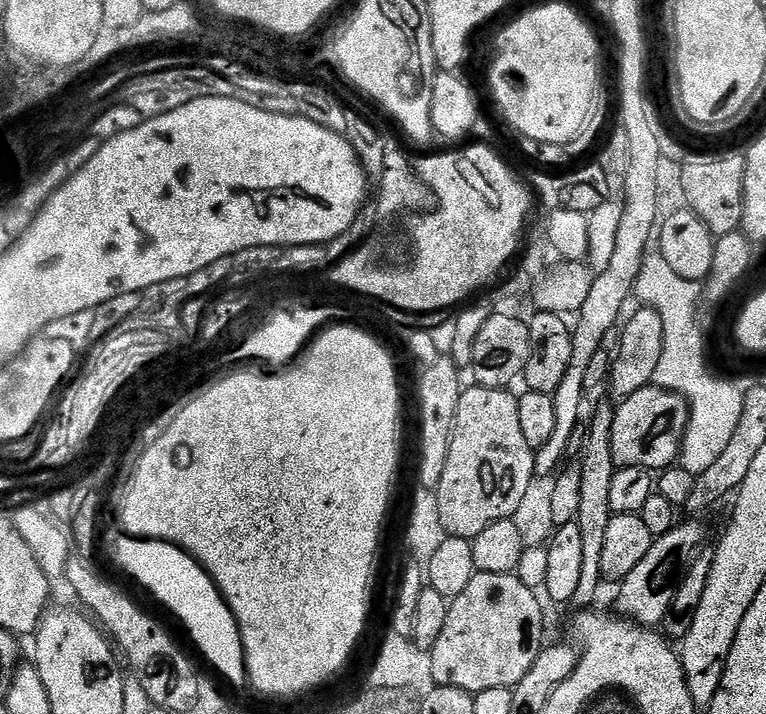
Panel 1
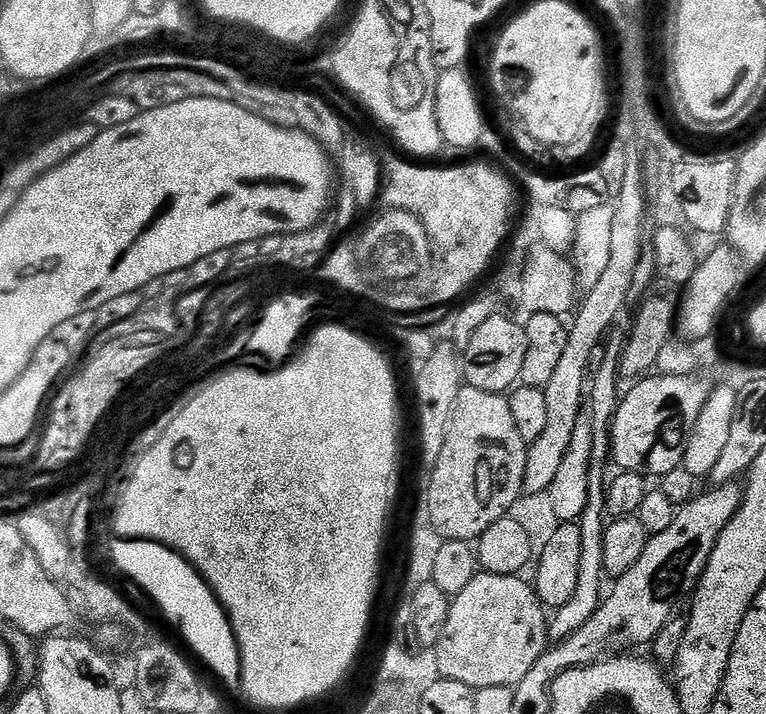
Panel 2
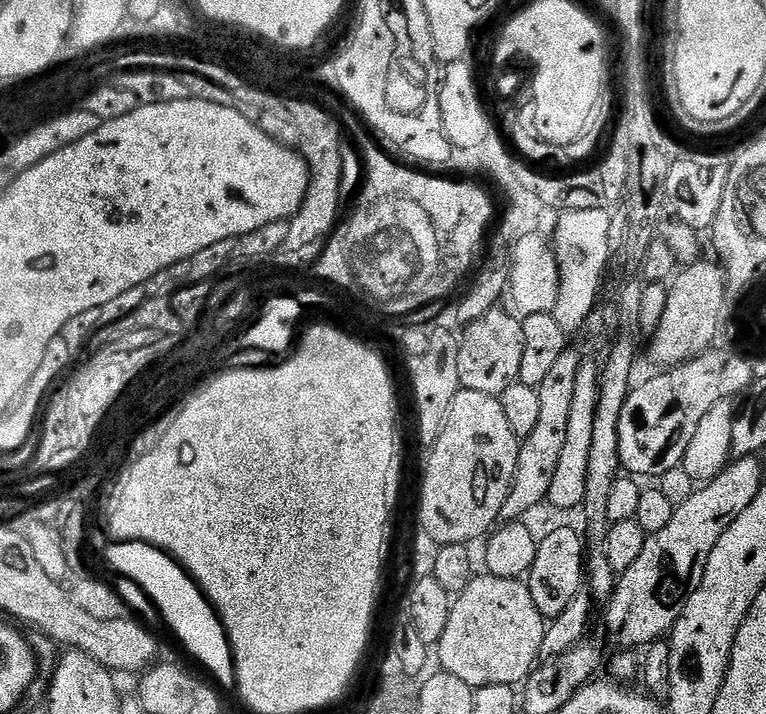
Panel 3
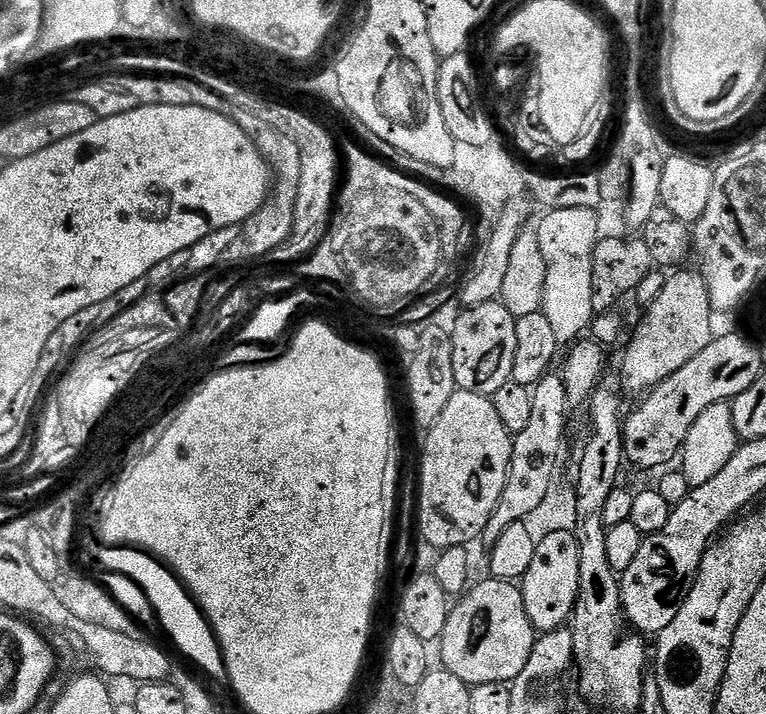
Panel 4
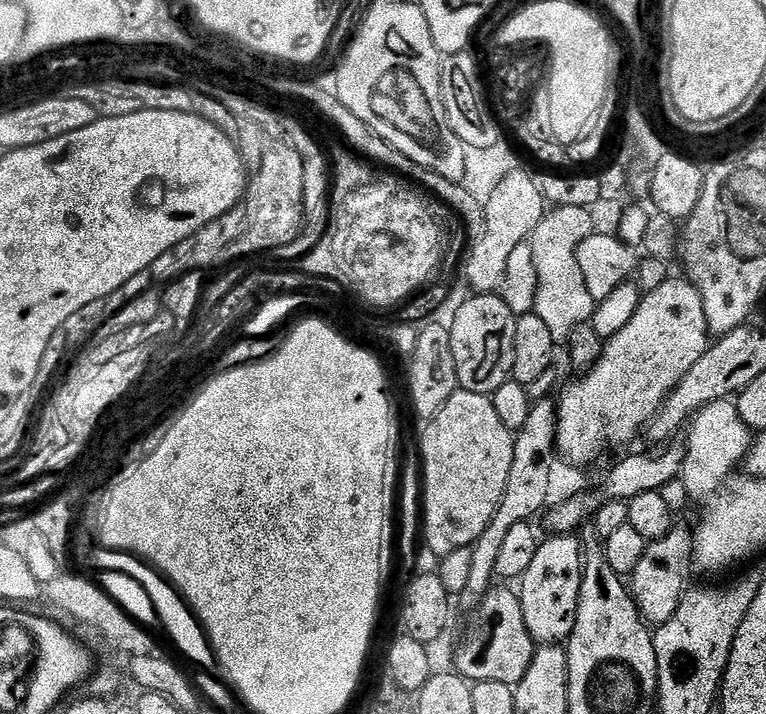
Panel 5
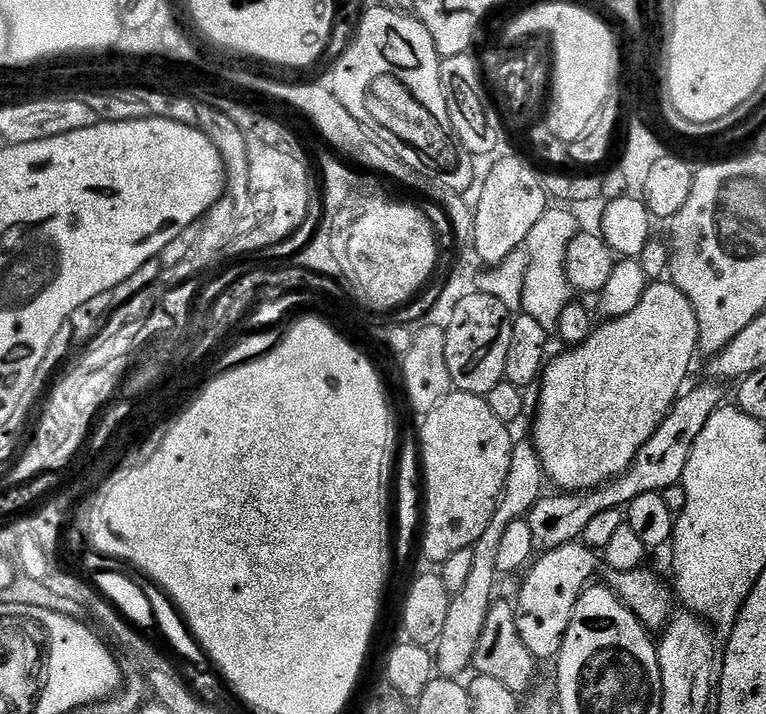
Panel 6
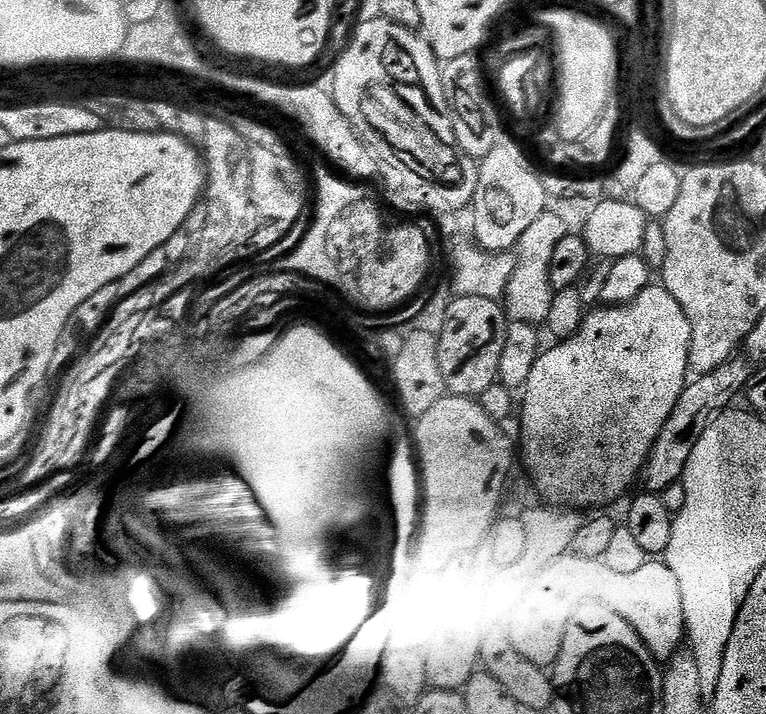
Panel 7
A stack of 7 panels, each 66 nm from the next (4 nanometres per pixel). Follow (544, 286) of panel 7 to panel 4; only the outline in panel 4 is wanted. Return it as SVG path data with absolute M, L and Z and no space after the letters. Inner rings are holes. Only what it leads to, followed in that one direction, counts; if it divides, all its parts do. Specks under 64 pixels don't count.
M553 208L535 229L545 258L546 276L542 310L561 346L579 341L589 331L592 310L592 259L601 238L594 208Z

